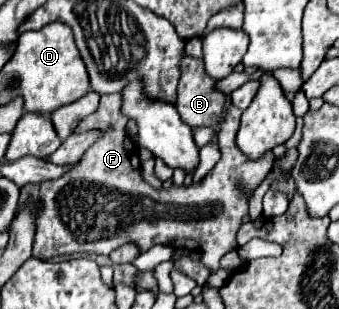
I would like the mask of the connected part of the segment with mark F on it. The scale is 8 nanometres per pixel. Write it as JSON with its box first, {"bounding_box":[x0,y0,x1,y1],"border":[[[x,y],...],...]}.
{"bounding_box":[17,94,273,272],"border":[[[105,94],[101,96],[99,108],[85,116],[73,132],[85,132],[85,130],[101,130],[103,136],[99,142],[93,142],[89,150],[83,154],[83,158],[61,178],[57,180],[45,180],[41,184],[29,184],[21,188],[21,202],[17,206],[17,214],[21,206],[35,202],[37,204],[37,230],[32,249],[32,255],[39,260],[49,260],[59,254],[71,254],[71,252],[97,252],[97,254],[111,254],[115,248],[133,242],[139,252],[147,252],[155,244],[165,244],[171,248],[181,250],[197,250],[201,252],[201,262],[207,264],[213,272],[219,268],[219,260],[223,254],[237,250],[237,230],[241,226],[241,218],[247,214],[247,196],[245,192],[253,192],[261,180],[271,172],[271,158],[273,154],[267,152],[261,160],[245,160],[245,156],[239,152],[235,144],[235,136],[239,130],[243,110],[237,106],[229,106],[223,126],[219,128],[219,150],[223,150],[221,160],[215,164],[215,168],[201,180],[201,184],[193,184],[189,188],[171,186],[167,190],[153,190],[143,178],[141,178],[141,164],[137,158],[139,148],[133,146],[131,136],[127,134],[127,118],[121,114],[121,94]]]}

